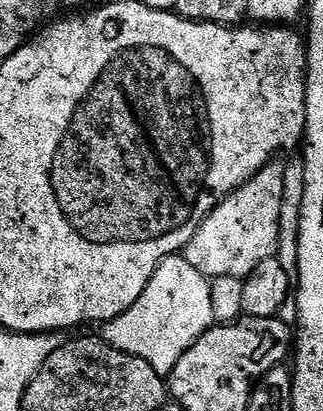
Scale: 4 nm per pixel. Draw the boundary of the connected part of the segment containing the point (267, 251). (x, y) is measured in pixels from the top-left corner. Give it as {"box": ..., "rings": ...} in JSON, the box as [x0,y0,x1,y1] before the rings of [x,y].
{"box":[185,160,286,279],"rings":[[[272,160],[243,186],[223,200],[187,244],[185,256],[189,267],[197,267],[209,279],[237,277],[245,279],[261,263],[272,260],[279,251],[279,224],[282,196],[285,193],[286,164]]]}

